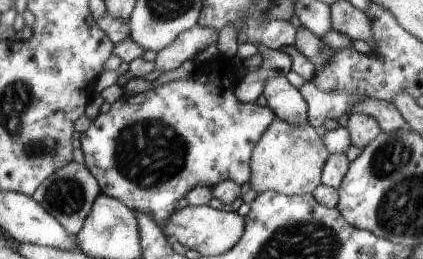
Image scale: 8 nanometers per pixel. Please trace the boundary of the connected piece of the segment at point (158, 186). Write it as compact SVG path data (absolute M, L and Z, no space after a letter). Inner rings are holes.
M218 54L209 63L204 63L202 66L198 66L198 71L196 71L192 76L188 78L176 79L162 86L152 88L148 91L138 93L135 95L126 95L118 98L114 104L111 104L110 110L105 114L99 114L95 120L91 122L91 126L88 130L85 130L80 135L80 142L82 152L85 156L85 165L88 167L90 174L98 181L100 185L101 192L110 198L119 200L123 202L130 210L136 213L144 213L145 215L151 216L156 224L163 230L163 226L167 224L169 219L173 216L176 211L176 202L180 198L184 198L192 189L197 186L208 187L211 189L213 186L219 184L222 181L234 181L240 186L245 182L249 182L251 177L251 154L254 146L258 142L258 139L269 129L270 126L276 120L275 111L270 109L268 106L260 108L260 106L254 103L245 103L240 100L236 94L236 88L230 86L228 78L226 76L232 76L230 72L230 64L236 64L240 62L239 57L236 55L230 63L228 62L228 57L224 54Z

